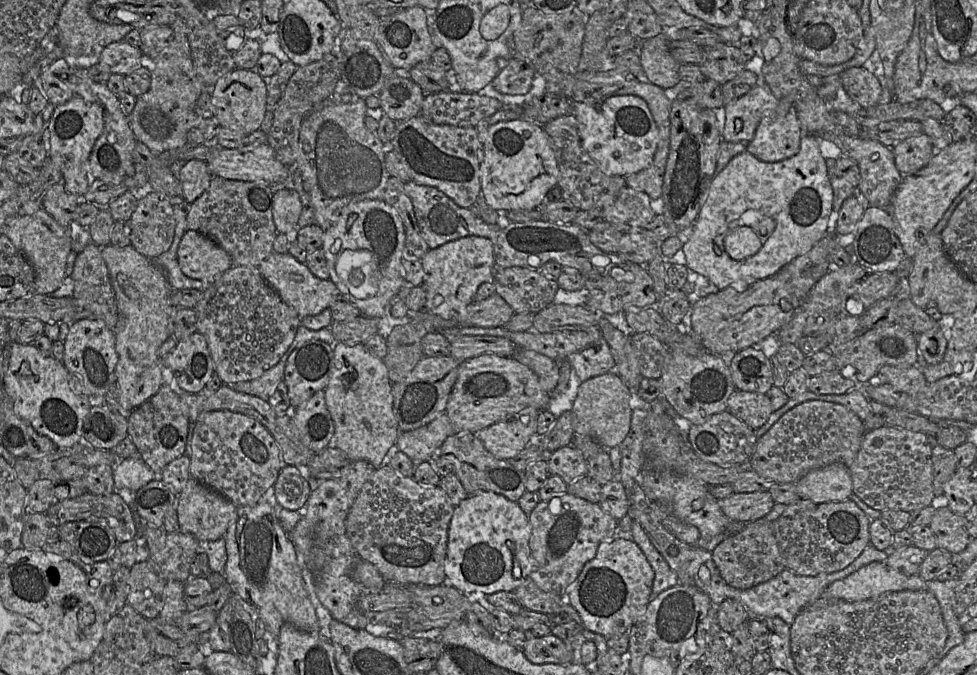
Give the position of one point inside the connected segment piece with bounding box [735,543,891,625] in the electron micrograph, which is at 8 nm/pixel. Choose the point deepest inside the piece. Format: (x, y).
(784, 596)

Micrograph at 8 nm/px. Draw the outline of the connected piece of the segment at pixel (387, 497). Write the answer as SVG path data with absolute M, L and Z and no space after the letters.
M385 463L365 482L349 510L346 533L358 558L374 565L388 584L441 585L446 579L444 562L453 511L454 506L441 488L422 486Z

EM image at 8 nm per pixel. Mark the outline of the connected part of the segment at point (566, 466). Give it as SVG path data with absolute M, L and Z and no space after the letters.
M571 444L554 451L547 460L550 475L558 475L566 484L586 476L587 460Z

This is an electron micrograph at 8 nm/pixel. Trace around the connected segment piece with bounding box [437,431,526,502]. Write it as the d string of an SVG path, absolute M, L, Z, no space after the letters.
M461 431L452 434L444 441L437 456L452 464L453 473L469 496L478 492L494 492L517 502L526 492L525 472L516 469L509 461L493 456L474 433Z

